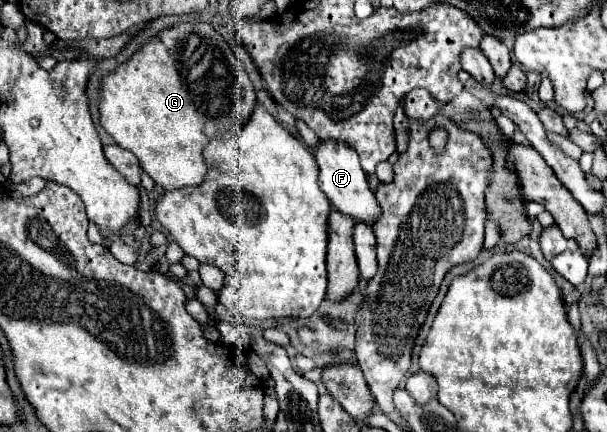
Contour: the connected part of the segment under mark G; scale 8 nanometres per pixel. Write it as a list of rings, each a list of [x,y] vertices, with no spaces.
[[[186,21],[160,31],[126,63],[110,71],[102,79],[98,91],[100,123],[106,133],[112,135],[122,149],[134,153],[140,167],[168,191],[202,183],[208,169],[202,149],[212,137],[238,131],[250,111],[254,111],[254,103],[256,93],[240,61],[232,53],[226,39],[204,21]]]

